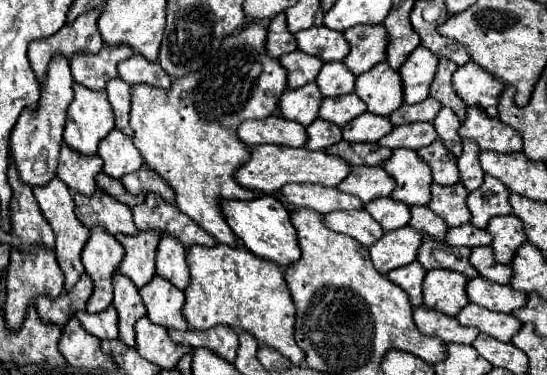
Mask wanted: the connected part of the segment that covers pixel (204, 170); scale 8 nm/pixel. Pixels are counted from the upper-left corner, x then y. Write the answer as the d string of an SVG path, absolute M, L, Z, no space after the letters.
M252 21L240 31L226 35L214 59L204 65L204 69L174 79L168 91L148 83L132 85L130 125L134 129L134 143L140 149L144 163L174 187L178 209L194 219L202 229L206 229L218 243L226 245L236 245L236 235L220 211L220 201L256 197L250 189L244 189L234 179L236 171L250 159L250 149L240 141L236 129L244 119L272 115L278 107L280 95L286 91L286 71L278 59L272 59L266 53L266 33L266 25Z

